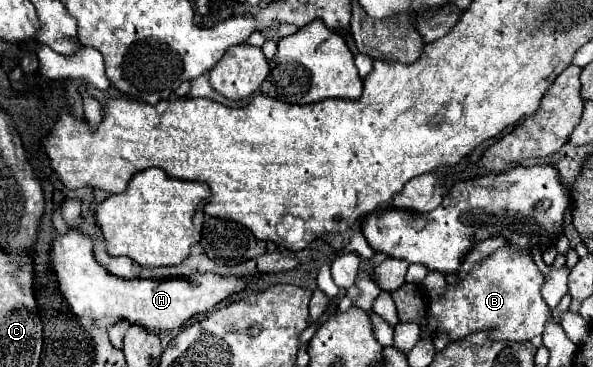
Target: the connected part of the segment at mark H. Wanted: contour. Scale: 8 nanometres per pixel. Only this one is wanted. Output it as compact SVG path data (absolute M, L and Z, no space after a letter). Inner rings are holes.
M68 230L52 242L50 266L58 280L58 290L76 316L88 316L96 326L112 326L120 320L138 324L152 332L176 330L190 318L206 314L228 296L242 292L252 276L220 276L214 272L190 274L190 278L132 278L122 280L108 274L94 258L92 242L80 230Z

